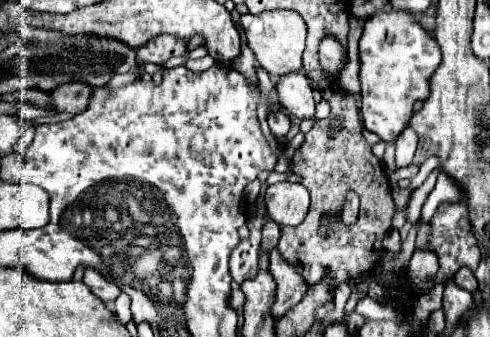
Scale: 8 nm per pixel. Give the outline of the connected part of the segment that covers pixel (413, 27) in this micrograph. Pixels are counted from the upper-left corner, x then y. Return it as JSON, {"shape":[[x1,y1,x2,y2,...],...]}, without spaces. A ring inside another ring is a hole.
{"shape":[[394,9,382,11,364,23,360,39,360,115,362,125,380,135,386,143,410,125,414,103,426,101,430,95,430,77,440,63,440,47,434,37,426,33,414,15]]}

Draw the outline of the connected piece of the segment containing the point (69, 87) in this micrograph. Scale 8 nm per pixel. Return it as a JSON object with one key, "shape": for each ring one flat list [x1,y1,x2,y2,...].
{"shape":[[64,83,50,91,50,109,58,113,78,113,88,107,92,89,82,83]]}

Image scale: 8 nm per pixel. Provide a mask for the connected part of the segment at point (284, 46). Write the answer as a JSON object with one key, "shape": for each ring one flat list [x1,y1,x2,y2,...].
{"shape":[[266,11,262,15,242,15,242,27,250,49,256,53,258,63,272,75,286,75,302,69,302,53,306,41,306,25,300,15,292,11]]}

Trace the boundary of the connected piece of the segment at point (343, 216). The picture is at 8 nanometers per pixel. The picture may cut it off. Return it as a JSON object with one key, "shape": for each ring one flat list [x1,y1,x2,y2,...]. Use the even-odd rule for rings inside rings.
{"shape":[[349,191,346,195,343,211,339,216,339,219,344,225,351,225,356,222,359,213,359,205,359,196,355,192]]}

